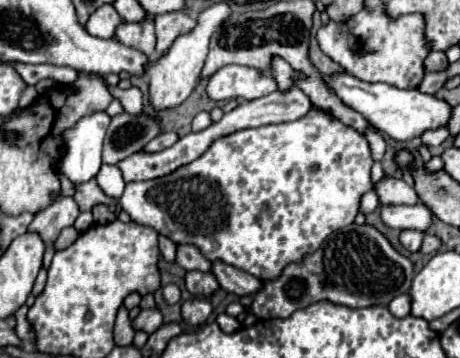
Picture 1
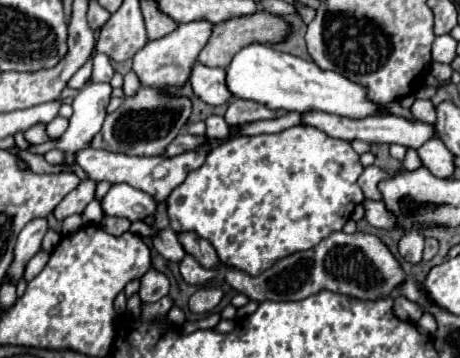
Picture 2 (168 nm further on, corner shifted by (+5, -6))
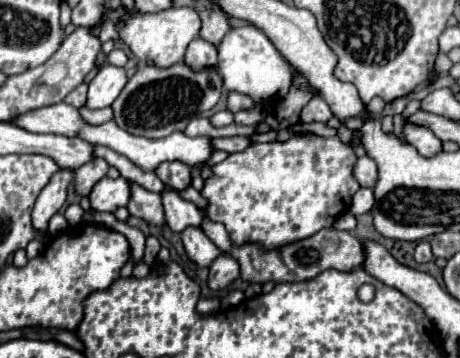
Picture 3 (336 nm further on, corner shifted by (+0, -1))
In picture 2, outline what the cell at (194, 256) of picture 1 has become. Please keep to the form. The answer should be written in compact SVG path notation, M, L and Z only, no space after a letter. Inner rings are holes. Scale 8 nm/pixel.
M165 228L159 236L155 236L153 238L153 246L165 260L171 260L171 262L179 264L185 258L183 246L181 246L177 234L171 228Z

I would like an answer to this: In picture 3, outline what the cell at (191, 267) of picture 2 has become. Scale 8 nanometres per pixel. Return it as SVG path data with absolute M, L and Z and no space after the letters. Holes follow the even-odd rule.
M190 225L180 235L182 235L182 243L186 247L188 257L200 267L208 267L218 255L222 255L222 251L204 235L200 227Z

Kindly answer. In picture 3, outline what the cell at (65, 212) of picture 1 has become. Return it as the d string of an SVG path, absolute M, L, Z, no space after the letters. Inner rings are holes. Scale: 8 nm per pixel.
M100 157L90 159L82 167L78 167L76 175L74 175L74 189L76 189L76 193L86 197L88 191L92 191L92 187L106 175L108 167L110 165L104 159L100 159Z

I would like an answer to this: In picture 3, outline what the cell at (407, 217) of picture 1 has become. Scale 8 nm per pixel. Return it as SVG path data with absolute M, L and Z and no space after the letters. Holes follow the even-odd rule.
M358 189L352 197L352 203L350 203L350 211L354 215L362 215L362 213L368 213L372 209L372 203L374 203L374 195L372 195L372 189Z

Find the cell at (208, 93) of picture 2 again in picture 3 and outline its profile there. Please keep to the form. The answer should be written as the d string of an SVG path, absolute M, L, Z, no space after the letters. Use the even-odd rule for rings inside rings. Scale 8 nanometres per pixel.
M196 37L188 49L186 49L186 63L190 67L216 67L218 59L216 59L216 47L208 41L204 41L202 37Z

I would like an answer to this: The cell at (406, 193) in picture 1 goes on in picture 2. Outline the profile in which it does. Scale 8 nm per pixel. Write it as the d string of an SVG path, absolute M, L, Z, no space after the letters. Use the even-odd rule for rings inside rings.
M377 166L365 168L363 174L359 176L359 186L361 186L365 198L367 198L367 200L381 200L383 196L381 196L381 192L379 192L377 184L383 182L383 180L389 180L389 178L391 178L391 176L389 176L385 170L377 168Z

